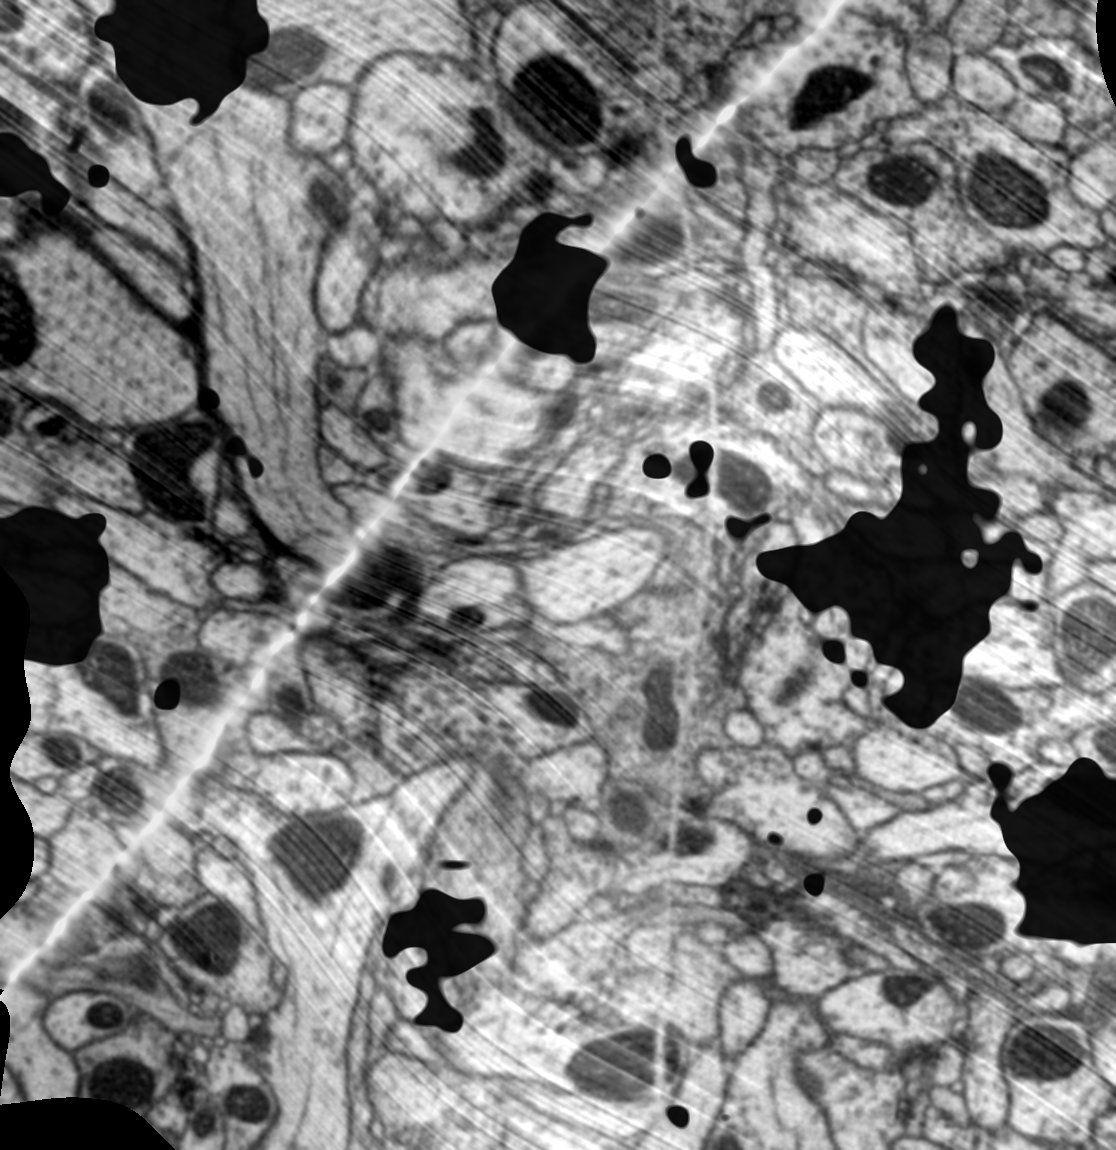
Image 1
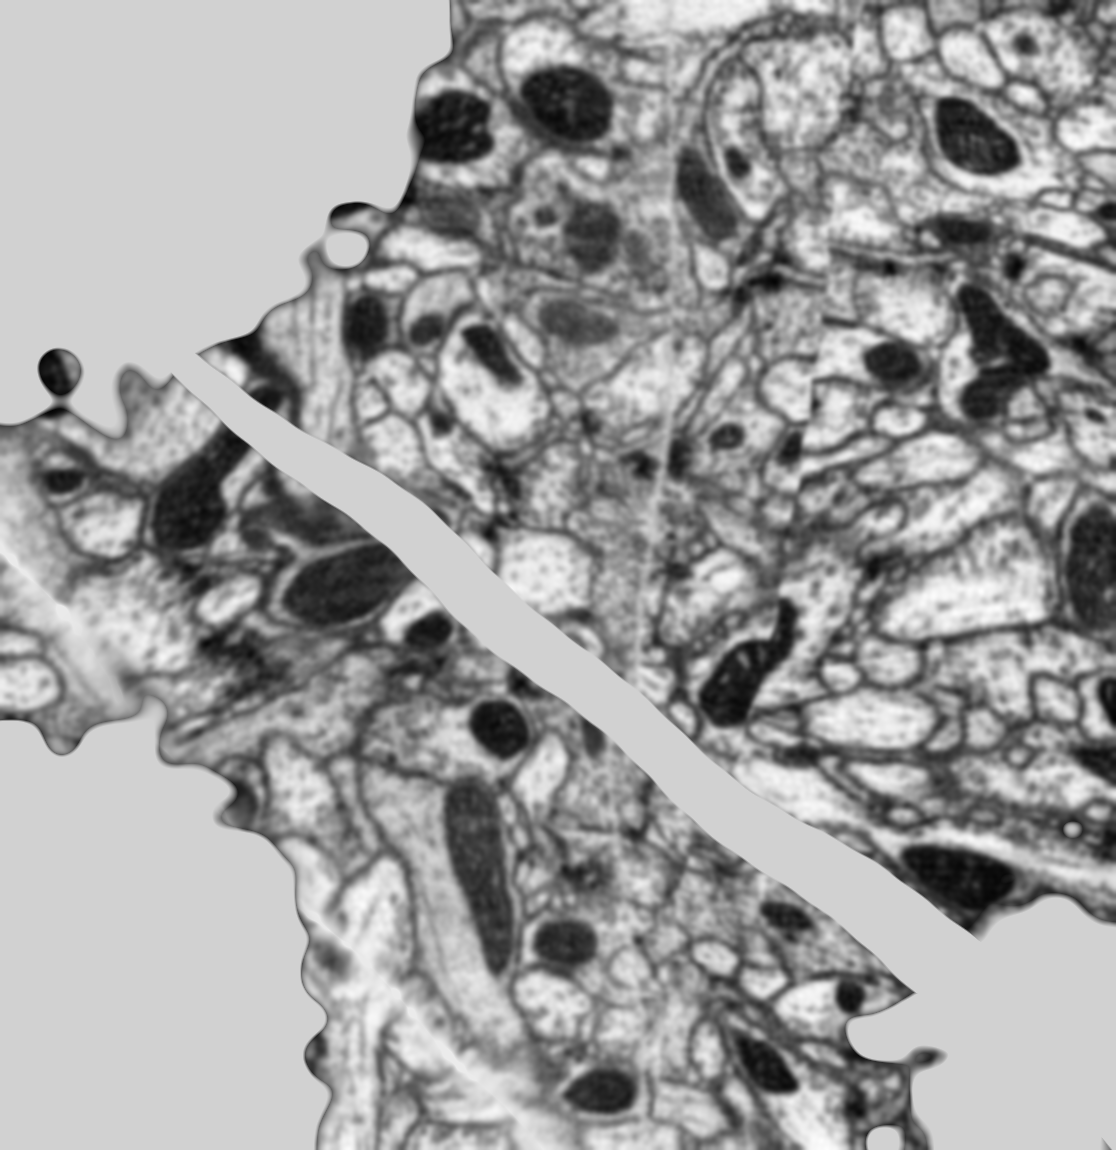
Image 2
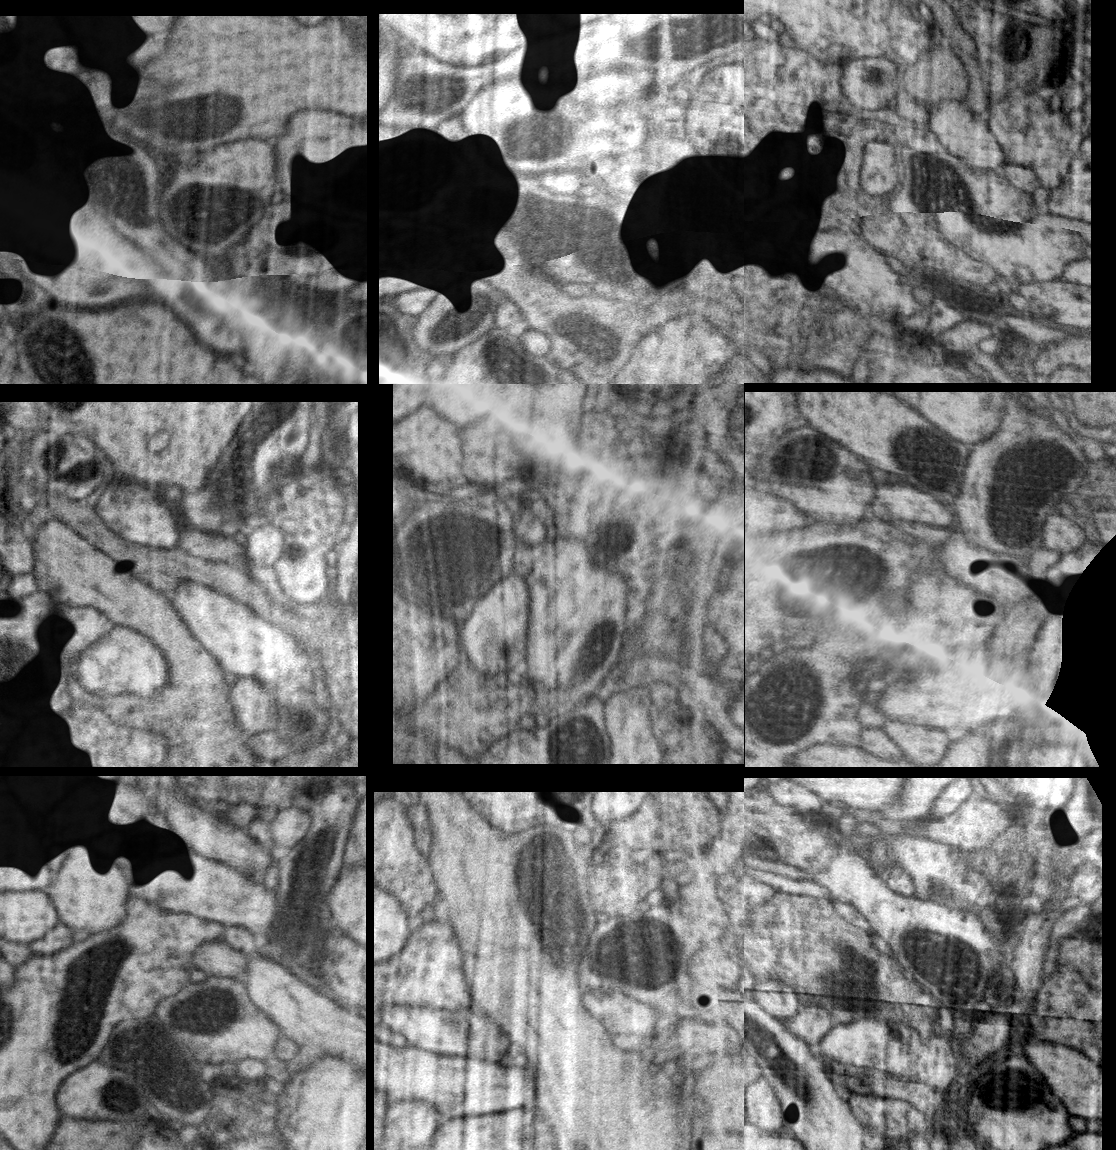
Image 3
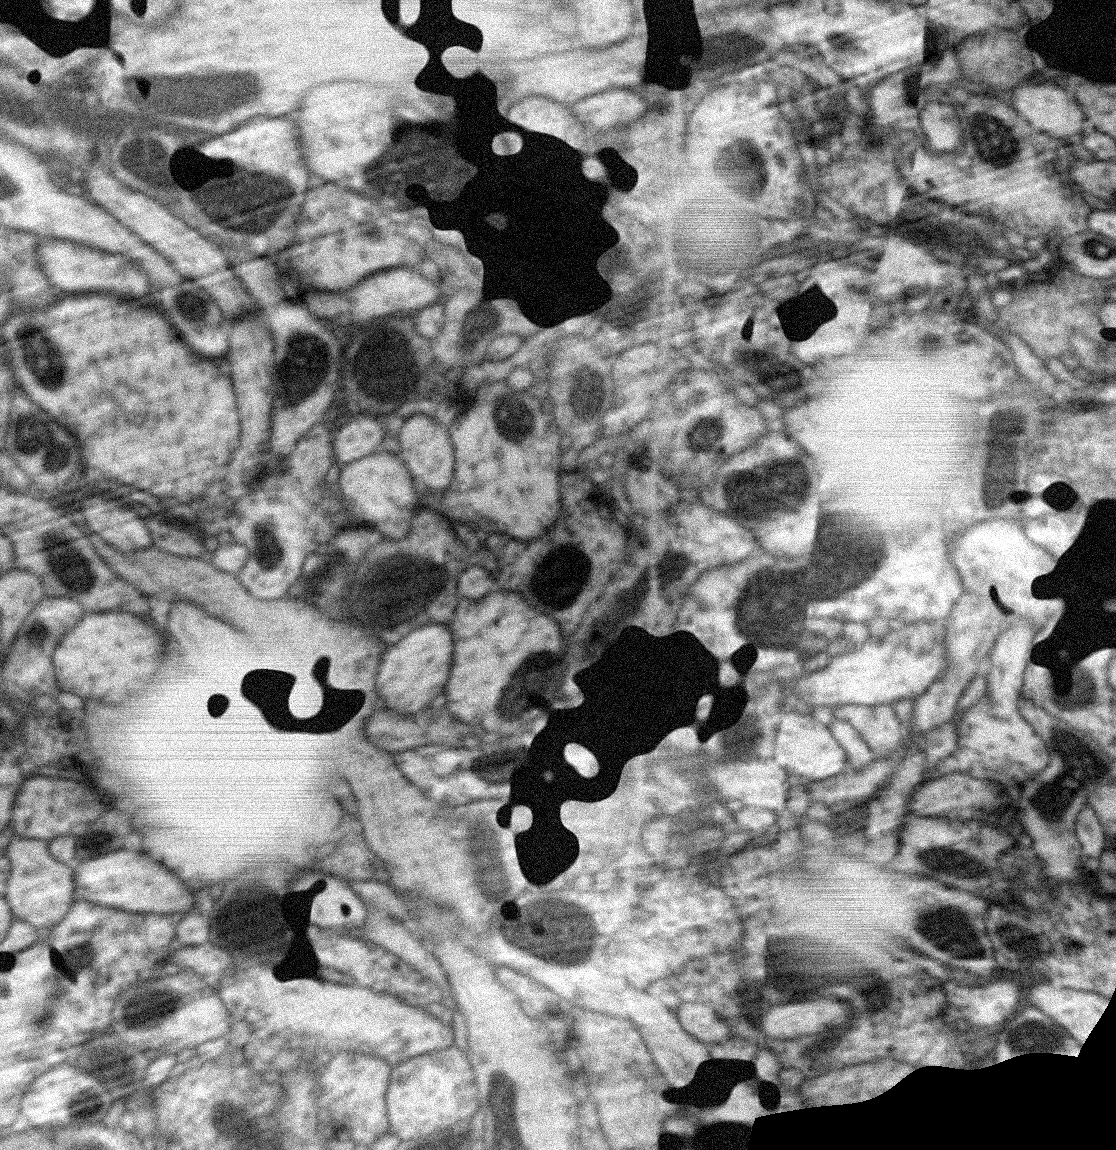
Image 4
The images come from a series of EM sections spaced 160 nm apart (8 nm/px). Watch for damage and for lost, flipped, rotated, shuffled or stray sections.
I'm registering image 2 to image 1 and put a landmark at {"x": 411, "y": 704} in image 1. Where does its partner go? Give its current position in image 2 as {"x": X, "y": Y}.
{"x": 378, "y": 747}

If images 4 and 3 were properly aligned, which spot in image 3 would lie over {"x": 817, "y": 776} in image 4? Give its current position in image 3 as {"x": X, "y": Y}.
{"x": 839, "y": 799}

